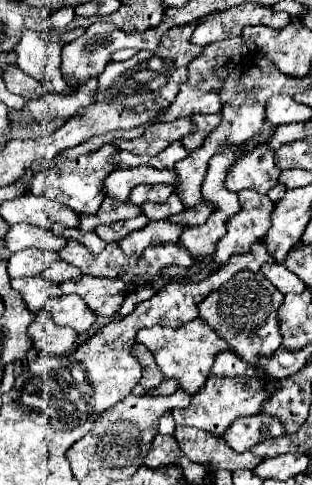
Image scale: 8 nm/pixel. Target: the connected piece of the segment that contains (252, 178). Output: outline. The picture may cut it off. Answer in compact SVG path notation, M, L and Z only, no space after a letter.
M255 146L245 158L239 158L227 172L227 190L241 192L249 188L267 194L279 182L279 168L273 162L273 154L267 146Z

